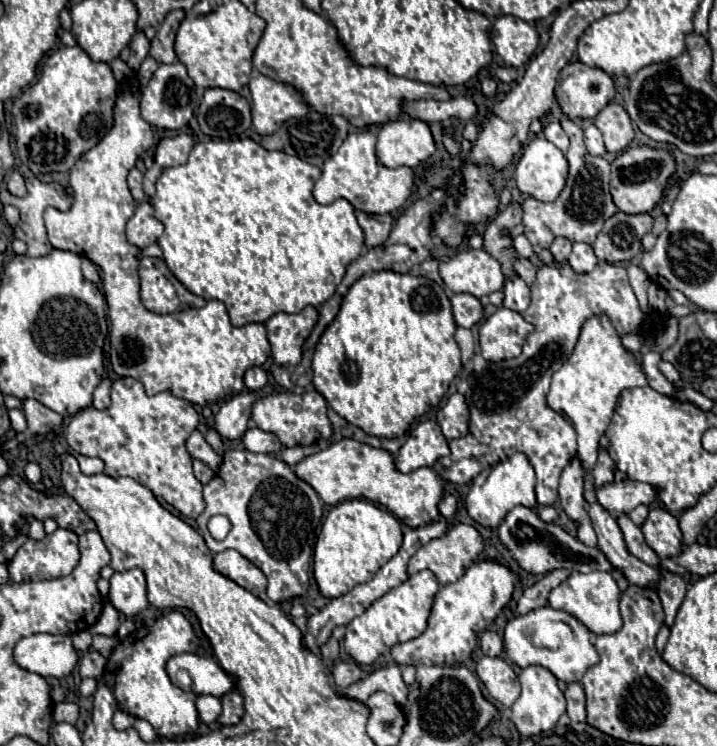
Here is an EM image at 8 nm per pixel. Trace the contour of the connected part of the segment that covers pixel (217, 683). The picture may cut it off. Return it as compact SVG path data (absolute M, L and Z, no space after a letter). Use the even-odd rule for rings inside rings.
M195 653L171 657L167 663L167 673L177 687L197 695L221 697L227 691L233 691L237 683L235 677L225 673L215 659L207 659Z

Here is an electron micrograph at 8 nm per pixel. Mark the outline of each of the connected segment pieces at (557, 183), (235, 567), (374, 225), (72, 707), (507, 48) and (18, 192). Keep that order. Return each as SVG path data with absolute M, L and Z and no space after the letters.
M533 139L515 167L515 181L521 193L539 201L555 201L567 181L563 151L547 139Z
M233 549L221 551L215 555L215 569L223 573L225 577L233 579L237 585L241 585L247 591L253 591L255 595L263 597L267 589L267 577L259 567L255 567L249 559L239 555Z
M357 211L357 221L365 233L365 243L369 247L383 245L389 237L389 231L393 225L391 215L371 215L365 211Z
M67 701L57 703L53 707L53 717L55 717L57 723L65 721L65 723L75 725L77 719L79 719L79 705L77 703L67 703Z
M503 15L497 17L491 29L491 43L493 50L505 61L505 65L519 68L529 63L539 45L539 35L531 23Z
M13 171L13 173L9 175L7 189L9 189L9 193L11 193L11 195L15 195L15 197L23 197L23 195L27 195L25 181L23 181L23 177L19 175L19 171Z

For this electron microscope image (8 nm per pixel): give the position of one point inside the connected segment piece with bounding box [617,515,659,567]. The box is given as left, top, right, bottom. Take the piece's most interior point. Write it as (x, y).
(636, 545)

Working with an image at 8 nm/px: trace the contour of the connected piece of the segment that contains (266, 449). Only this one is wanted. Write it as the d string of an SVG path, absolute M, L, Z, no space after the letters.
M251 427L245 431L243 445L251 453L275 453L281 449L281 443L273 433L265 433L257 427Z

